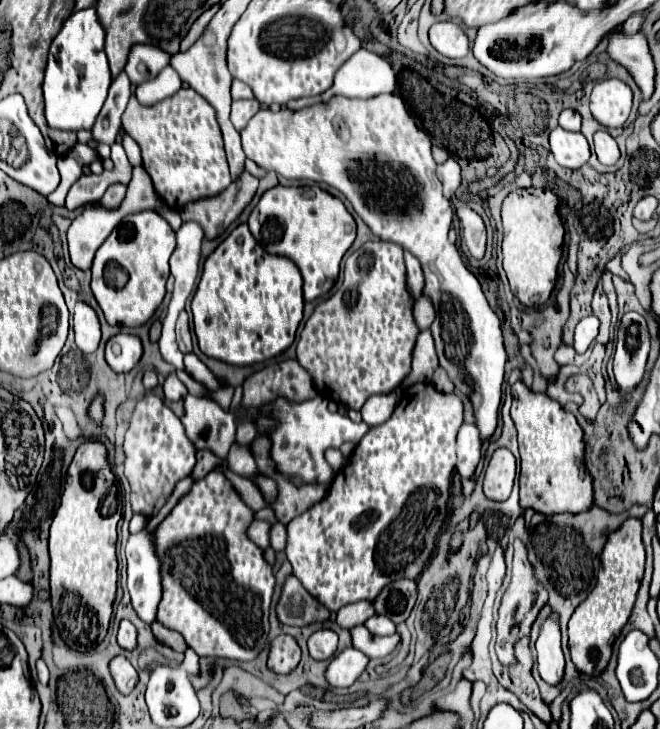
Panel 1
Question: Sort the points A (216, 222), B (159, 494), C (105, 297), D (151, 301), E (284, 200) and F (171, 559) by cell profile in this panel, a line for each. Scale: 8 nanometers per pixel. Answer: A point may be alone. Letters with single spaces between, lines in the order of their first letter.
A
B
C D
E
F

